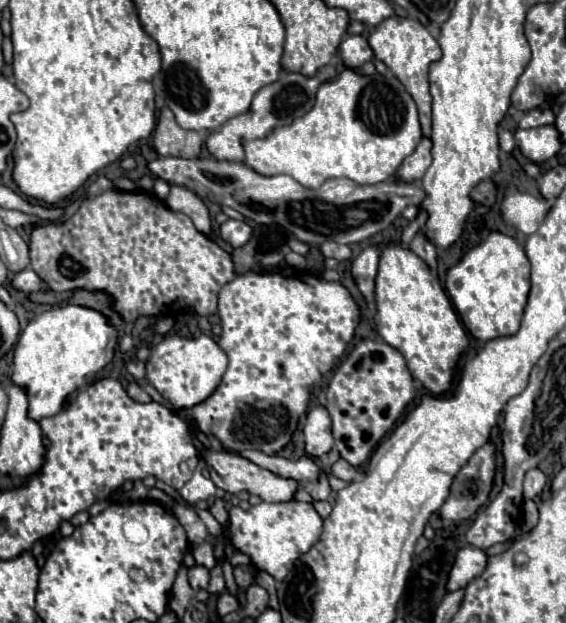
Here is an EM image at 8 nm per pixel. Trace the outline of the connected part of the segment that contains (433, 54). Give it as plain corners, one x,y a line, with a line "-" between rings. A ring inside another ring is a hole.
390,17
390,19
382,21
368,35
368,43
370,43
376,59
380,59
396,75
396,79
400,79
400,83
408,89
408,93
414,97
414,101
418,105
418,111
420,111
422,133
426,137
430,137
430,105
432,105
432,97
430,97
428,69
430,69
430,63
434,63
434,61
438,61
442,57
438,41
430,35
430,31
418,19

